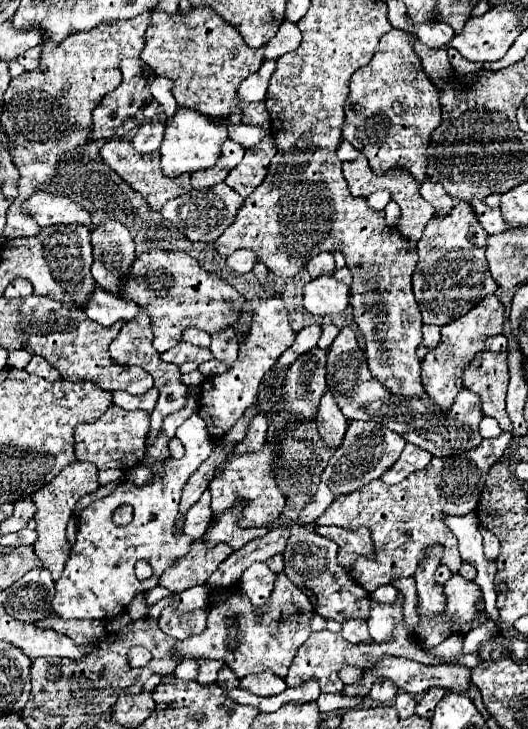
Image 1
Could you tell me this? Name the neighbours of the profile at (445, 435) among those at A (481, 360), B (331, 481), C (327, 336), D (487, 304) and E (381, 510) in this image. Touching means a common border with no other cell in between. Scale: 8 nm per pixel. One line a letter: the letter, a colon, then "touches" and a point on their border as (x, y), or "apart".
A: touches (478, 396)
B: touches (382, 424)
C: touches (334, 340)
D: touches (449, 406)
E: touches (459, 455)

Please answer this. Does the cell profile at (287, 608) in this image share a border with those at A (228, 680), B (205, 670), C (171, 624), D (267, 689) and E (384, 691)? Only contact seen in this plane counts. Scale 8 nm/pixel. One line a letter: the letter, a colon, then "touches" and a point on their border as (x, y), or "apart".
A: touches (232, 672)
B: touches (213, 659)
C: touches (202, 631)
D: touches (261, 672)
E: apart

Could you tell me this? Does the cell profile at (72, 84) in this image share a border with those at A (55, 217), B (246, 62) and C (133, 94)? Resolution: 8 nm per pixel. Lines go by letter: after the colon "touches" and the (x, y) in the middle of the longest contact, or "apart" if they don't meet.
A: touches (28, 212)
B: touches (145, 32)
C: touches (109, 92)

